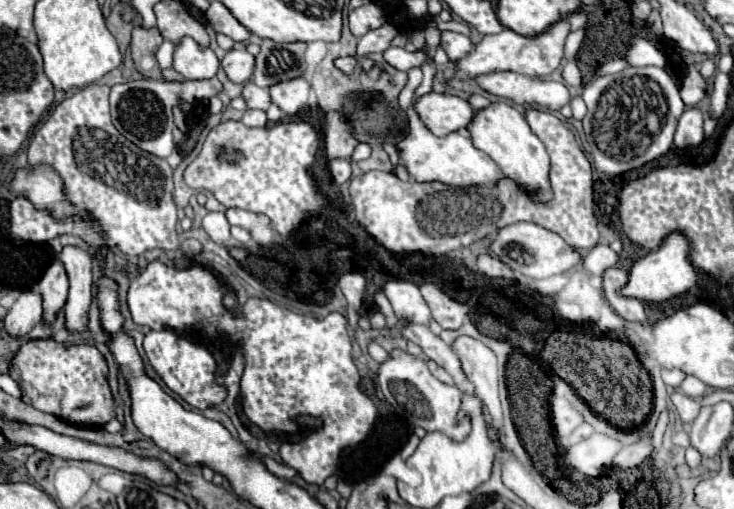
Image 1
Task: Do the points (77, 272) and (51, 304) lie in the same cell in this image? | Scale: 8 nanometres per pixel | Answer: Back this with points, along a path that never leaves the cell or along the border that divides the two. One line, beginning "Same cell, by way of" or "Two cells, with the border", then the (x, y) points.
Two cells, with the border (58, 257), (62, 265), (64, 265), (69, 281), (68, 296), (63, 309)

